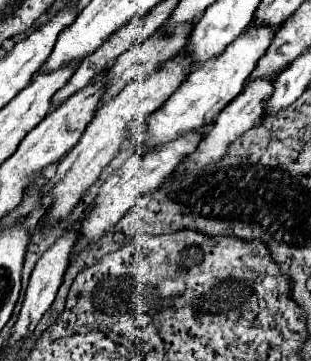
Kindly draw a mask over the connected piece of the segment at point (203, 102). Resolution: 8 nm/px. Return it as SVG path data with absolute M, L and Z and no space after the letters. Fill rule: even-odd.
M253 26L247 28L235 42L231 42L219 56L203 62L199 68L193 70L193 74L187 76L187 80L179 86L179 90L149 118L149 138L145 140L147 150L157 148L165 142L171 142L173 138L179 138L181 134L195 130L197 126L209 124L217 114L237 96L241 94L249 74L257 66L257 60L265 50L269 48L269 42L273 40L273 34L277 28L273 26Z

